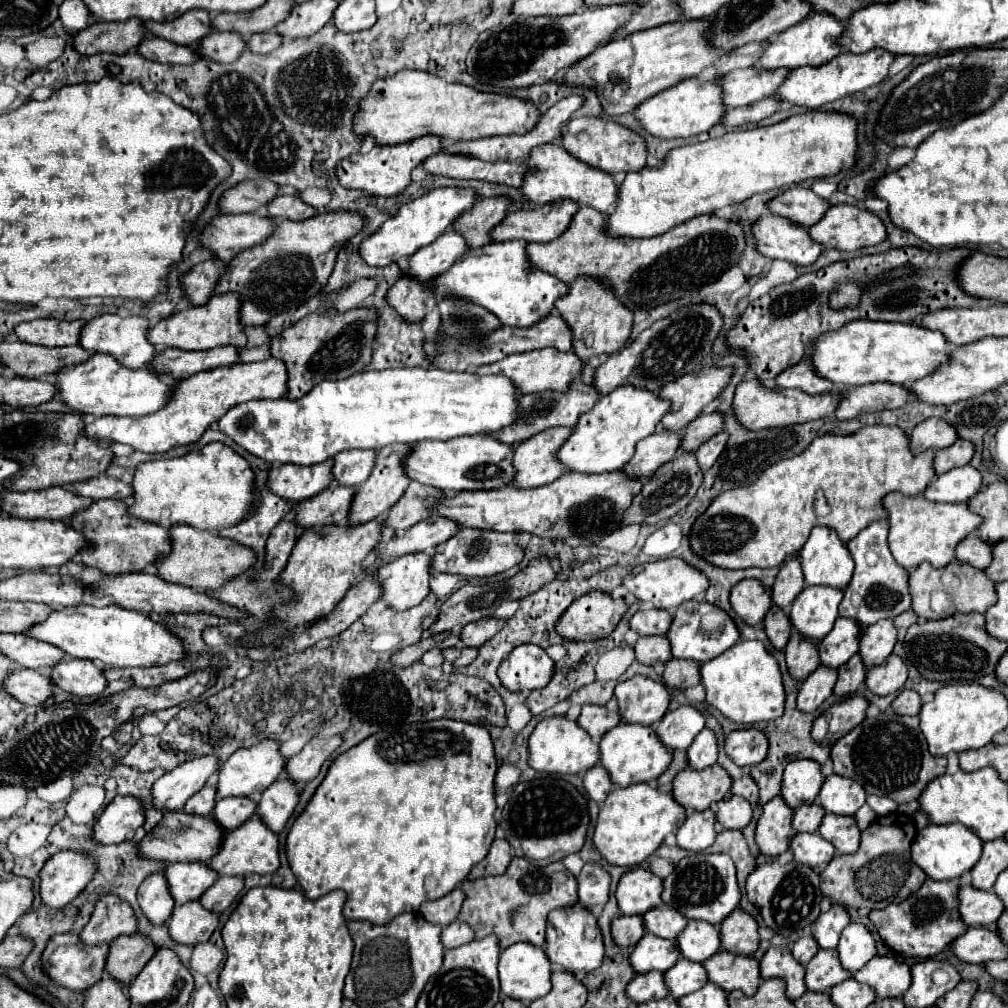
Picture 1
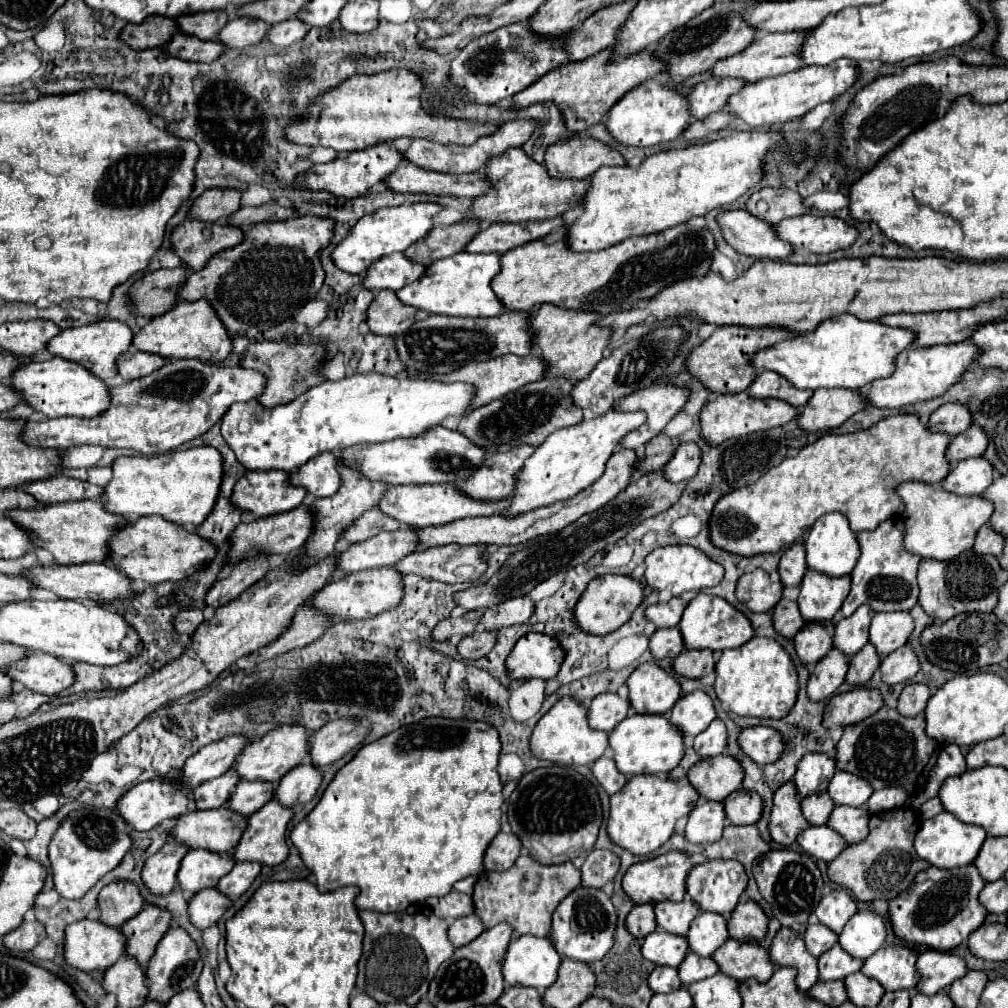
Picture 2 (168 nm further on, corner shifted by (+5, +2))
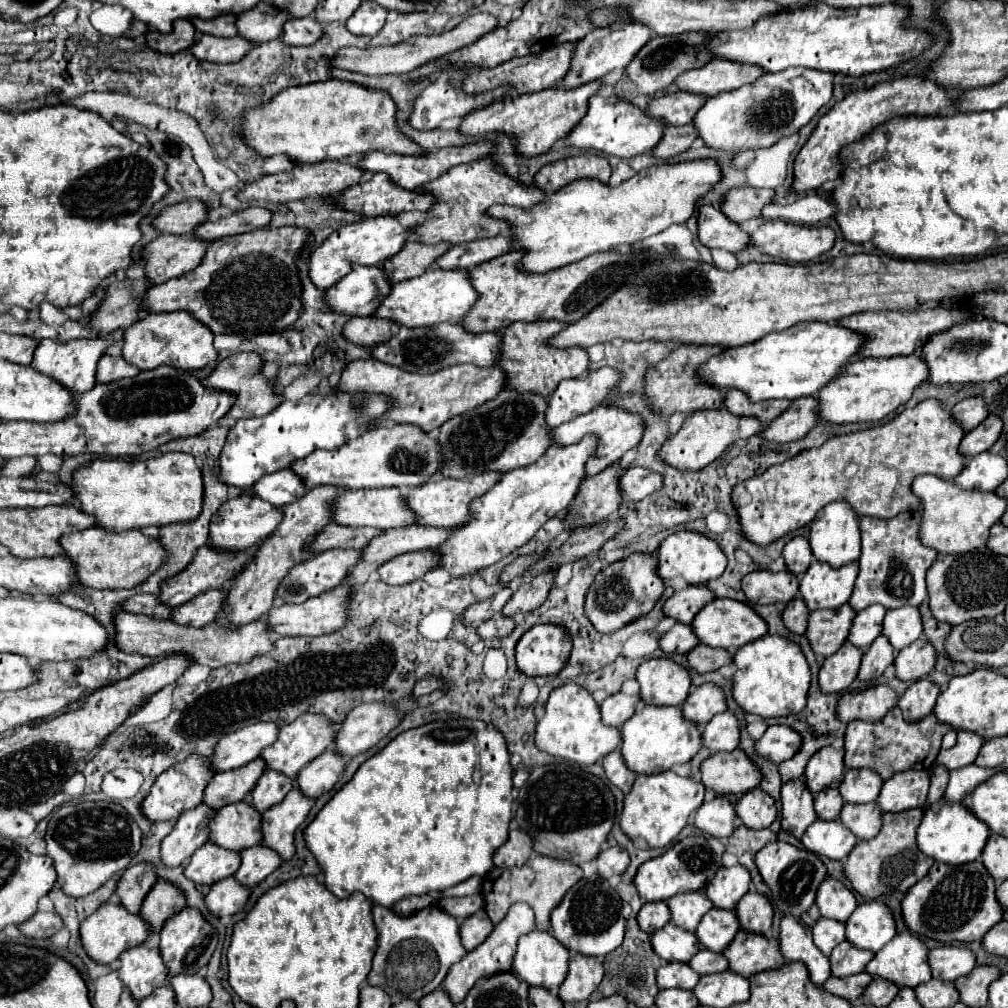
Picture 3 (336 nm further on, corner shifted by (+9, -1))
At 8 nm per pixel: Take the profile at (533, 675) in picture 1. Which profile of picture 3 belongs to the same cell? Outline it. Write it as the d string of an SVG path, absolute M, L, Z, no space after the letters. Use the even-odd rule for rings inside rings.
M552 624L530 628L516 644L516 666L526 676L556 676L570 656L570 636Z

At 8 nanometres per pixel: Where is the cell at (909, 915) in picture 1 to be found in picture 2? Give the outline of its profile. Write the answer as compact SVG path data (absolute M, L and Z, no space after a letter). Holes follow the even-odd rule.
M964 865L954 869L930 867L914 877L910 887L890 901L890 921L894 933L910 945L928 945L938 951L948 951L970 937L986 919L988 911L978 901L986 881L978 873L976 865Z

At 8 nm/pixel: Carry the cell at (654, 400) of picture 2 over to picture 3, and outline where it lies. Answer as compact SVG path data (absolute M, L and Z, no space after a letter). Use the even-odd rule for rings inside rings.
M600 404L598 408L586 412L584 416L576 416L574 420L570 420L566 424L560 424L558 428L554 428L552 434L554 434L554 442L562 444L562 446L574 444L586 434L596 434L598 436L598 452L586 464L586 476L590 478L590 476L602 472L604 468L608 468L610 464L614 464L616 460L620 460L626 450L638 446L642 436L644 436L644 428L646 428L646 424L644 424L640 414L630 412L626 408L620 408L620 406L614 406L614 404Z

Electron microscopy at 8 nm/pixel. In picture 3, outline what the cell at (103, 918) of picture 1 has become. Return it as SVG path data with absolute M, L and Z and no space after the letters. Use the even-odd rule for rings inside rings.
M136 864L136 866L130 866L122 874L114 894L120 898L120 904L130 914L138 914L146 894L150 892L150 888L154 884L156 884L156 874L154 874L152 866L150 864Z

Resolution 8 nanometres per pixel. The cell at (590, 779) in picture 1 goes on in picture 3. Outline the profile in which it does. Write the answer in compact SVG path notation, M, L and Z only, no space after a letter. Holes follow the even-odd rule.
M610 752L610 754L602 760L602 768L604 768L604 772L606 772L606 778L608 778L616 788L620 788L624 794L630 790L630 786L632 786L636 774L626 768L626 764L624 764L620 752Z

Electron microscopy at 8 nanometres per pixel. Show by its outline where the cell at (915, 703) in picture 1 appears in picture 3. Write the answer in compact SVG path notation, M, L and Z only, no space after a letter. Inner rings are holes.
M916 680L900 698L898 706L904 712L906 722L918 722L928 716L936 704L940 690L928 680Z

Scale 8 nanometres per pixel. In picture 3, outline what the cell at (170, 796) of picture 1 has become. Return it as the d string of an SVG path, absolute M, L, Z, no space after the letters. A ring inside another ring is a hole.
M258 722L222 736L210 756L210 770L218 774L252 762L278 738L278 730L280 728L274 722Z

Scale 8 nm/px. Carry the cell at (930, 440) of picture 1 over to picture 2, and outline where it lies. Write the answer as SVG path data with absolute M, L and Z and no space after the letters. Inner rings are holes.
M946 403L930 415L928 427L938 433L958 435L972 425L972 413L964 403Z

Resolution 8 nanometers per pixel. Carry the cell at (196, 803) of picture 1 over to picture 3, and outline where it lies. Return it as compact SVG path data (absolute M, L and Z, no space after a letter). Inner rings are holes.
M256 758L242 768L214 774L214 778L204 790L206 806L212 810L218 810L222 806L238 802L240 798L246 798L248 792L258 782L258 778L262 776L262 772L264 772L264 762Z

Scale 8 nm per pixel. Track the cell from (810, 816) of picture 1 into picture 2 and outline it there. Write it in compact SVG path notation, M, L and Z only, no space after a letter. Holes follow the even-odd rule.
M822 791L822 793L816 793L816 795L810 795L806 799L802 799L802 811L804 811L804 817L812 823L812 825L826 825L832 809L834 809L834 801L832 797Z

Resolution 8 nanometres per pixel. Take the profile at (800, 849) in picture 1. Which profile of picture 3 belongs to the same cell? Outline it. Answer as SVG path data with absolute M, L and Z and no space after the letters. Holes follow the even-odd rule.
M816 820L812 826L808 826L800 842L804 844L806 850L814 852L816 856L830 860L844 860L848 852L858 844L858 838L838 820L834 822Z

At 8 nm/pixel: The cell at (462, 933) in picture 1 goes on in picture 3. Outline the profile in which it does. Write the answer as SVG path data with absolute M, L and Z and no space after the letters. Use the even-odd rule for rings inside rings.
M484 910L476 912L474 916L468 916L460 924L462 946L466 950L474 950L478 944L482 944L486 940L486 936L492 932L492 928L494 928L494 924L488 920L488 916L486 916Z

